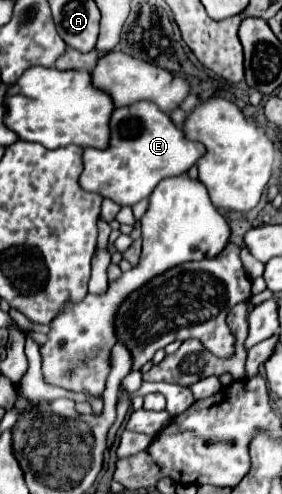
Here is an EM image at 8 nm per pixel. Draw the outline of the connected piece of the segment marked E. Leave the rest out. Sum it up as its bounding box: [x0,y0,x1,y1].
[82,101,206,205]

